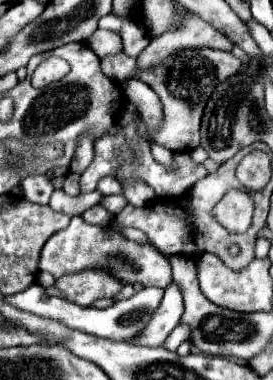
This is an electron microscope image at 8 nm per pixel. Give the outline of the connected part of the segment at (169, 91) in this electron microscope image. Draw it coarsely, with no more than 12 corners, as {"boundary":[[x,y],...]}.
{"boundary":[[185,48],[141,70],[125,52],[105,56],[115,80],[139,78],[163,104],[153,142],[199,146],[213,88],[241,70],[231,52]]}

